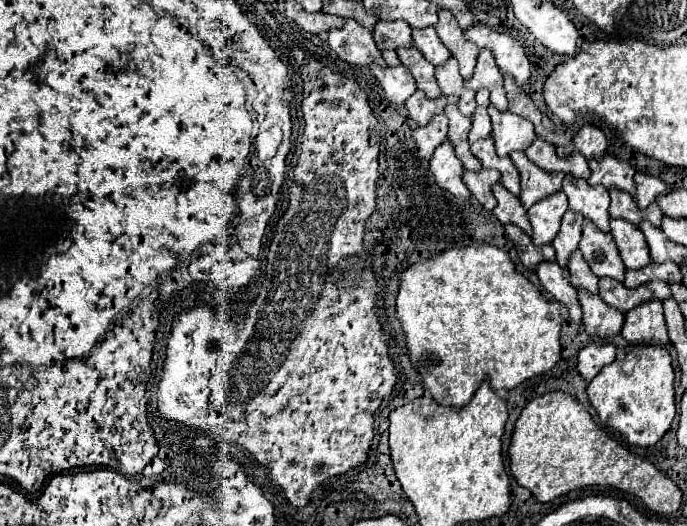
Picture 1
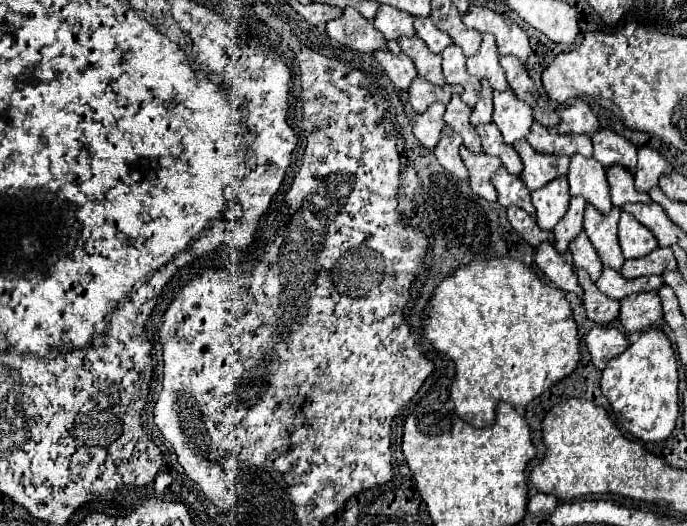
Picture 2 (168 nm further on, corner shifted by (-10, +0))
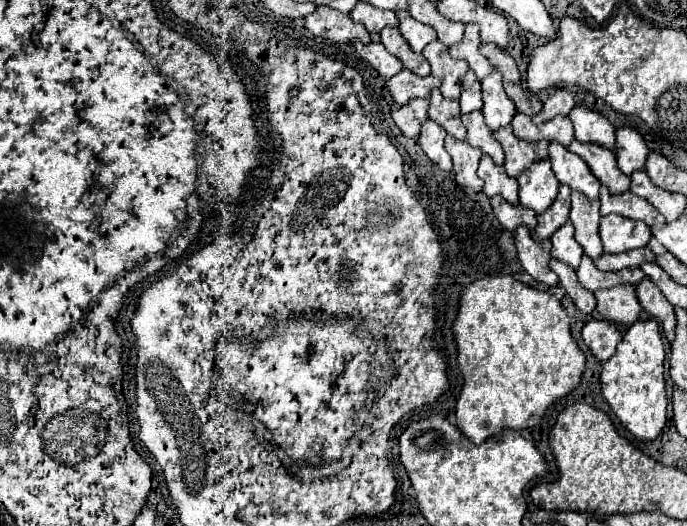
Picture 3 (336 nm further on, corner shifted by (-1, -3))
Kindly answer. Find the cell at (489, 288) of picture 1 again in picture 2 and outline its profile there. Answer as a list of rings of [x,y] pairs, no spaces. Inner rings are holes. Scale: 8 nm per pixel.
[[[501,256],[459,266],[437,284],[421,322],[433,348],[455,362],[455,378],[449,396],[457,414],[471,426],[481,428],[493,424],[495,404],[499,400],[513,406],[527,406],[527,402],[545,392],[553,382],[569,376],[579,362],[577,326],[567,298],[559,288],[543,282],[527,264],[515,258]]]

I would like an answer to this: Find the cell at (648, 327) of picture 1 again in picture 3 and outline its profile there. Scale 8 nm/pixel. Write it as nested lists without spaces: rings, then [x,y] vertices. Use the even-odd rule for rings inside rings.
[[[616,285],[610,289],[602,289],[596,291],[596,311],[614,323],[622,323],[622,325],[632,325],[640,313],[642,307],[638,303],[634,285]]]

